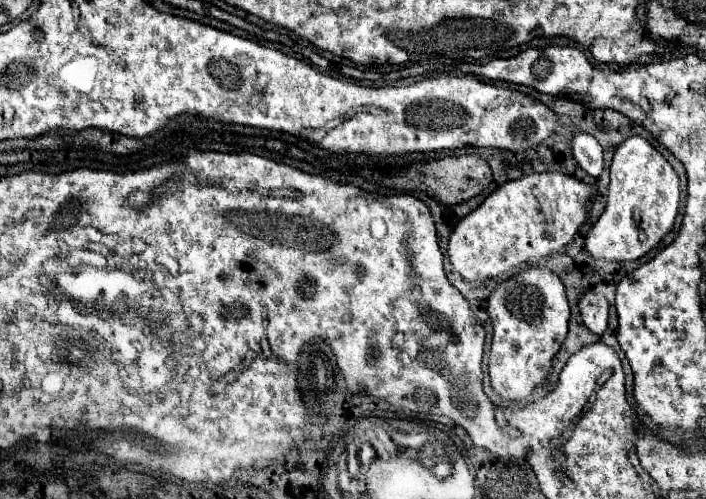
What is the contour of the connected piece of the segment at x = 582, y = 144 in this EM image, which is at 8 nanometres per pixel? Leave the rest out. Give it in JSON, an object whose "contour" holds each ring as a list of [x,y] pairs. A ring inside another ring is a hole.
{"contour":[[[586,132],[574,134],[572,150],[574,150],[574,158],[580,162],[580,166],[584,164],[584,156],[602,156],[602,148],[600,148],[598,140]]]}

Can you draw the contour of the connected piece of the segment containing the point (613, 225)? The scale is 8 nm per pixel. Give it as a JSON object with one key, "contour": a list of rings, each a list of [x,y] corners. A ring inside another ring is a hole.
{"contour":[[[642,136],[626,138],[614,152],[610,166],[610,186],[606,208],[586,234],[586,252],[596,260],[638,260],[666,236],[676,220],[680,204],[678,174],[668,160]],[[632,208],[642,210],[642,230],[646,240],[638,240]]]}

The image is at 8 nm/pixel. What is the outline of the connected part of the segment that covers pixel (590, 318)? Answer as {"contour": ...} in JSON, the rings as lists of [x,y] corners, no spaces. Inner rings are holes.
{"contour":[[[592,292],[580,298],[580,316],[586,328],[594,334],[602,334],[608,328],[608,300],[604,296],[594,296]]]}

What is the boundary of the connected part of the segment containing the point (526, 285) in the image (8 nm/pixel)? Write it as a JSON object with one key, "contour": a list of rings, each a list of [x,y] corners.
{"contour":[[[528,268],[510,280],[498,284],[498,288],[490,294],[490,308],[488,308],[490,320],[492,320],[492,346],[490,346],[490,360],[488,360],[488,374],[492,382],[492,390],[504,398],[504,400],[524,400],[528,398],[538,384],[546,378],[552,358],[560,350],[566,330],[568,330],[568,318],[570,308],[564,292],[564,284],[560,278],[550,272],[548,268]]]}

